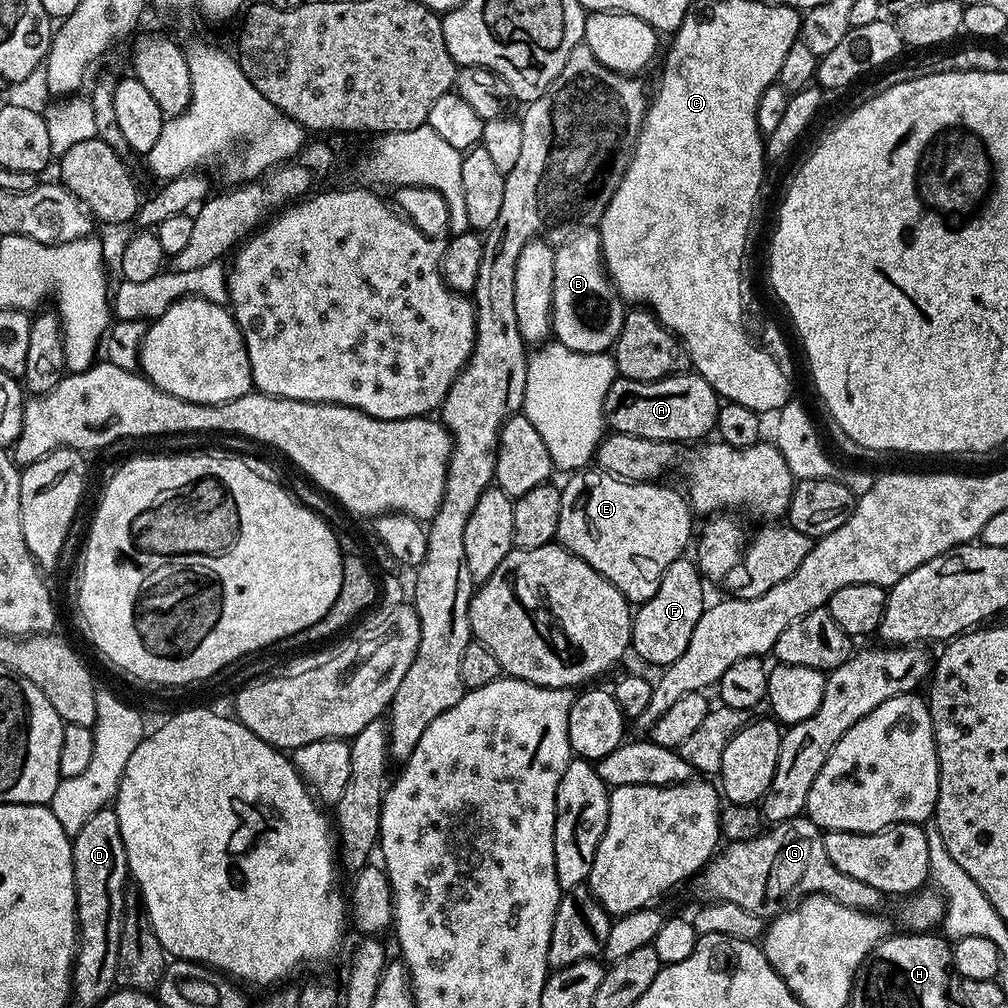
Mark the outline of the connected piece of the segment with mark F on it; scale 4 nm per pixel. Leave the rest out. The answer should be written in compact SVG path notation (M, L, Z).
M669 559L664 573L658 577L658 594L654 594L654 598L635 609L630 648L648 664L667 666L682 658L682 650L686 650L686 645L690 643L690 634L694 634L694 626L698 626L698 618L702 618L704 613L706 580L700 573L697 561L688 559Z

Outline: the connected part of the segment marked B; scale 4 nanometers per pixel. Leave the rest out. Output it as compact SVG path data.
M583 228L556 248L552 332L570 350L608 352L624 325L625 301L604 271L604 255L596 228Z

